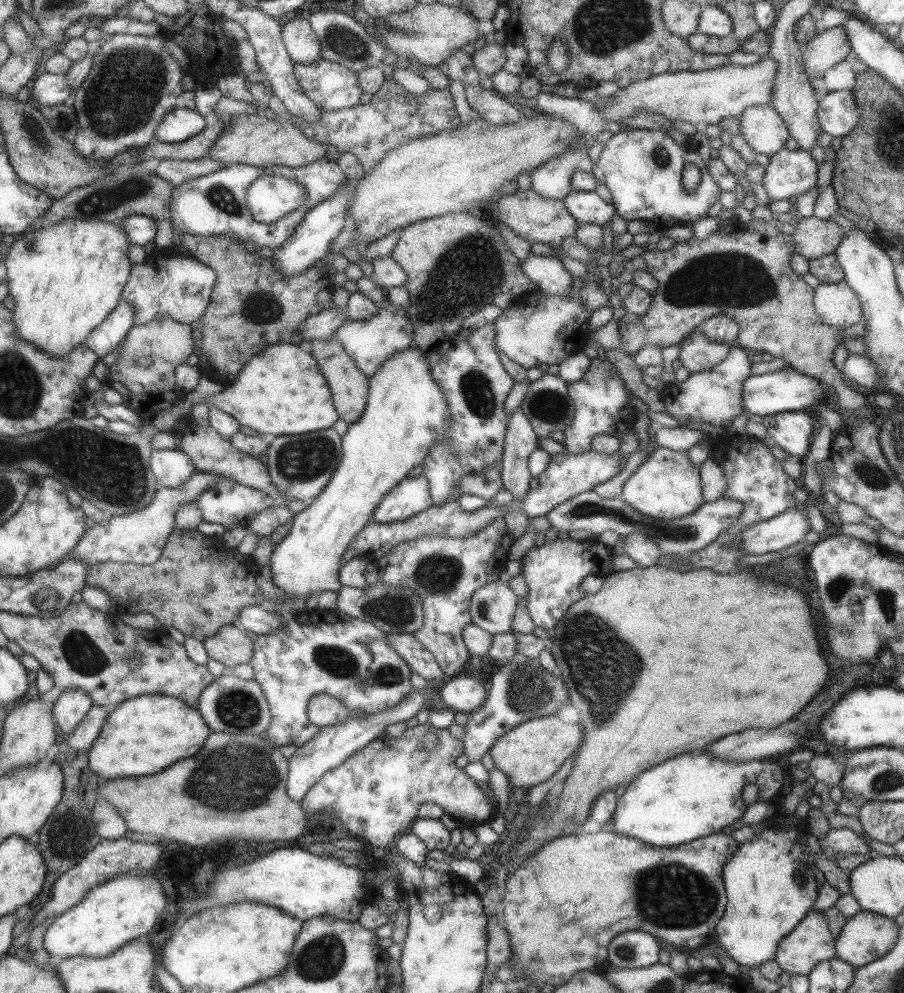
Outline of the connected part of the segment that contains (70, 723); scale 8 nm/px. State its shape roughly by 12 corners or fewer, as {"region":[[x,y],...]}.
{"region":[[77,688],[63,690],[51,706],[52,718],[69,737],[91,708]]}

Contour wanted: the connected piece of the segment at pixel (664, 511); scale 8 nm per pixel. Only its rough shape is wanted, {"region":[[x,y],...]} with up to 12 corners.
{"region":[[655,449],[619,497],[653,519],[703,502],[699,468]]}

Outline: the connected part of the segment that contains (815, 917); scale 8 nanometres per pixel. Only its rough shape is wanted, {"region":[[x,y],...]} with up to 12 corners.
{"region":[[809,908],[779,941],[774,961],[808,976],[833,957],[823,912]]}

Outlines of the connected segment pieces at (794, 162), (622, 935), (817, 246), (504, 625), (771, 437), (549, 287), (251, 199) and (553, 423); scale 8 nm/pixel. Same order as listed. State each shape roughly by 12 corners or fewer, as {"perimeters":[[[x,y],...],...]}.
{"perimeters":[[[809,151],[775,152],[762,186],[773,200],[815,188],[818,166]],[[642,930],[615,935],[606,964],[617,969],[657,963],[659,942]],[[815,215],[797,219],[794,253],[807,260],[833,253],[844,227]],[[497,580],[473,592],[471,623],[511,631],[518,599]],[[803,411],[762,417],[768,441],[788,455],[809,451],[813,426]],[[529,253],[519,267],[543,293],[565,296],[572,276],[557,258]],[[257,178],[246,192],[253,220],[269,224],[307,203],[301,184]],[[548,373],[529,384],[520,408],[538,438],[571,424],[567,386]]]}

